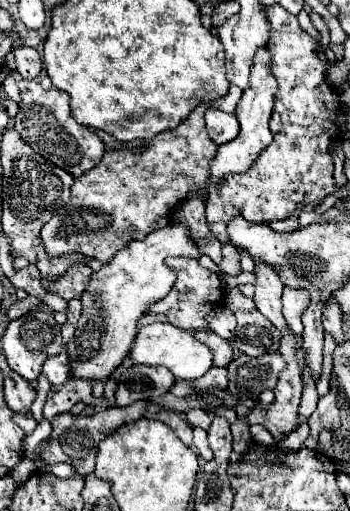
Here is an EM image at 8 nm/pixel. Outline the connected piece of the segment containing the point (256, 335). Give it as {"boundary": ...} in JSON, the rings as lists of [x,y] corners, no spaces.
{"boundary":[[[238,311],[234,313],[238,327],[236,339],[232,339],[234,349],[250,357],[260,357],[264,353],[274,353],[280,347],[280,331],[260,313],[260,311]]]}

